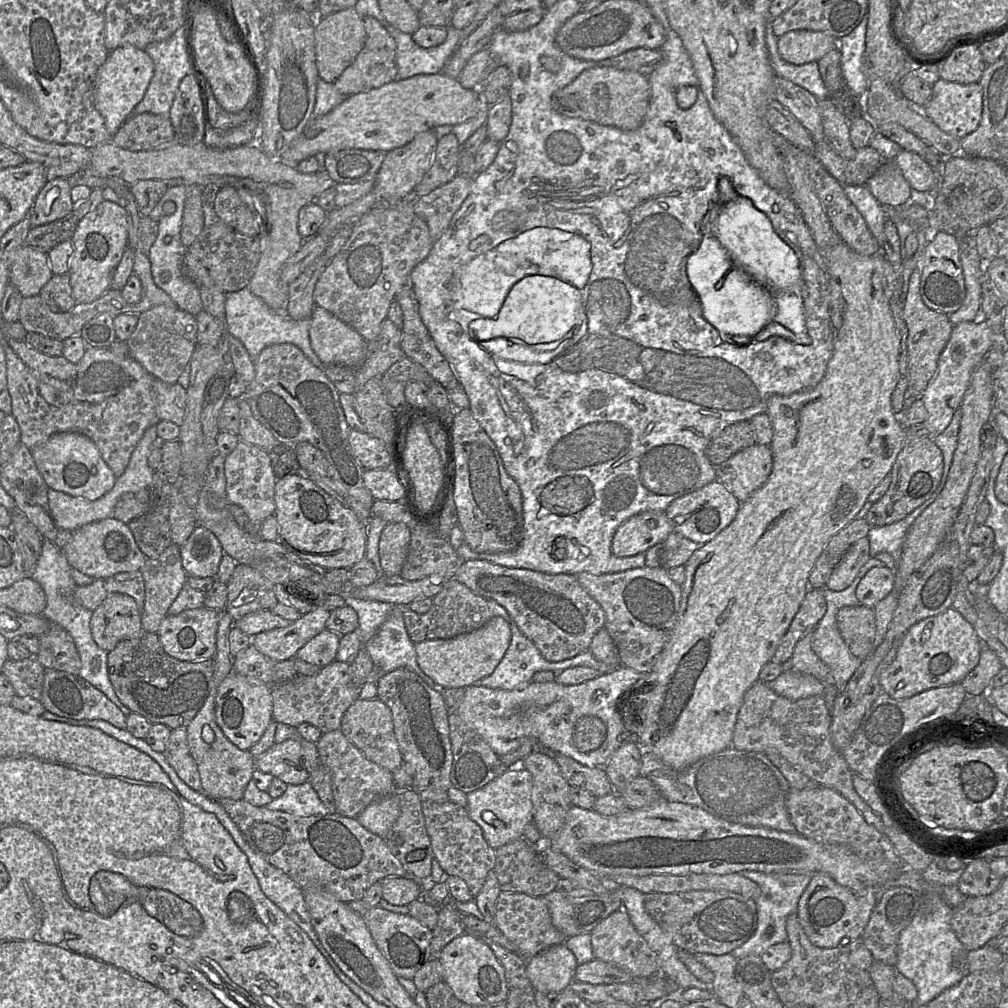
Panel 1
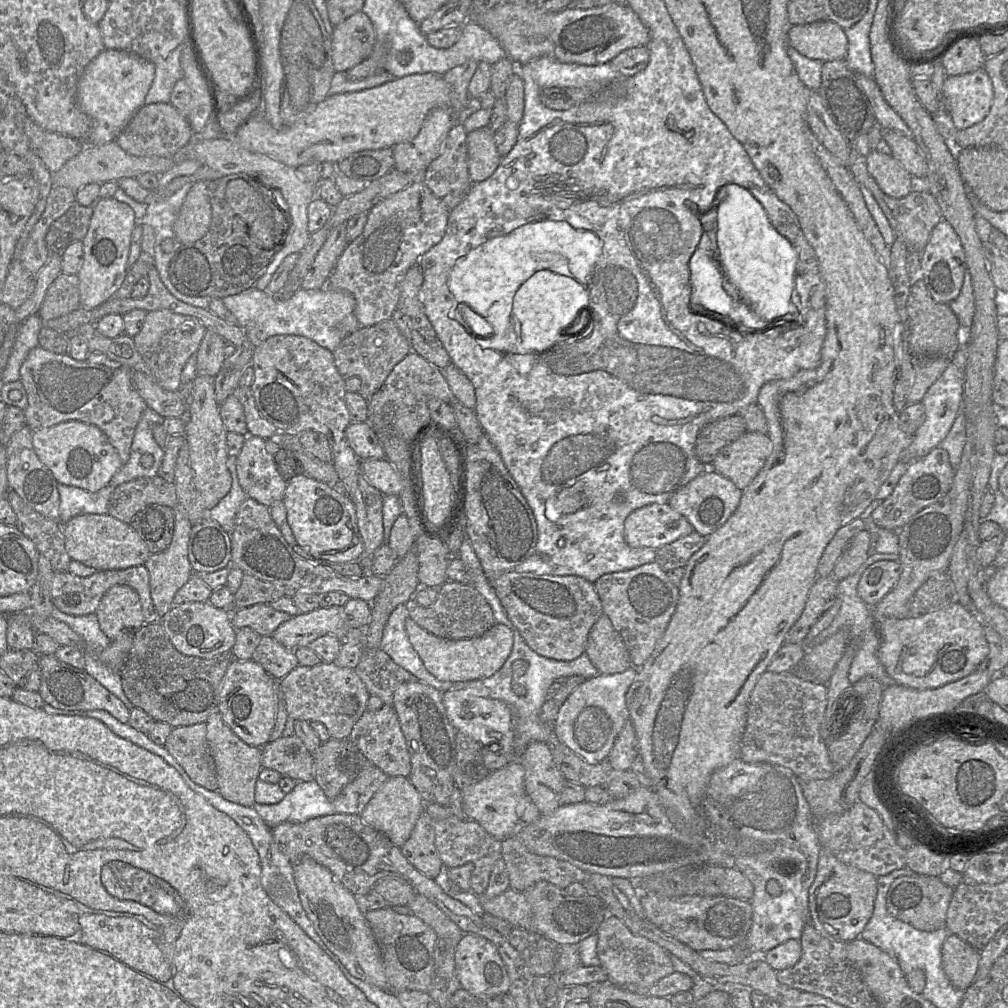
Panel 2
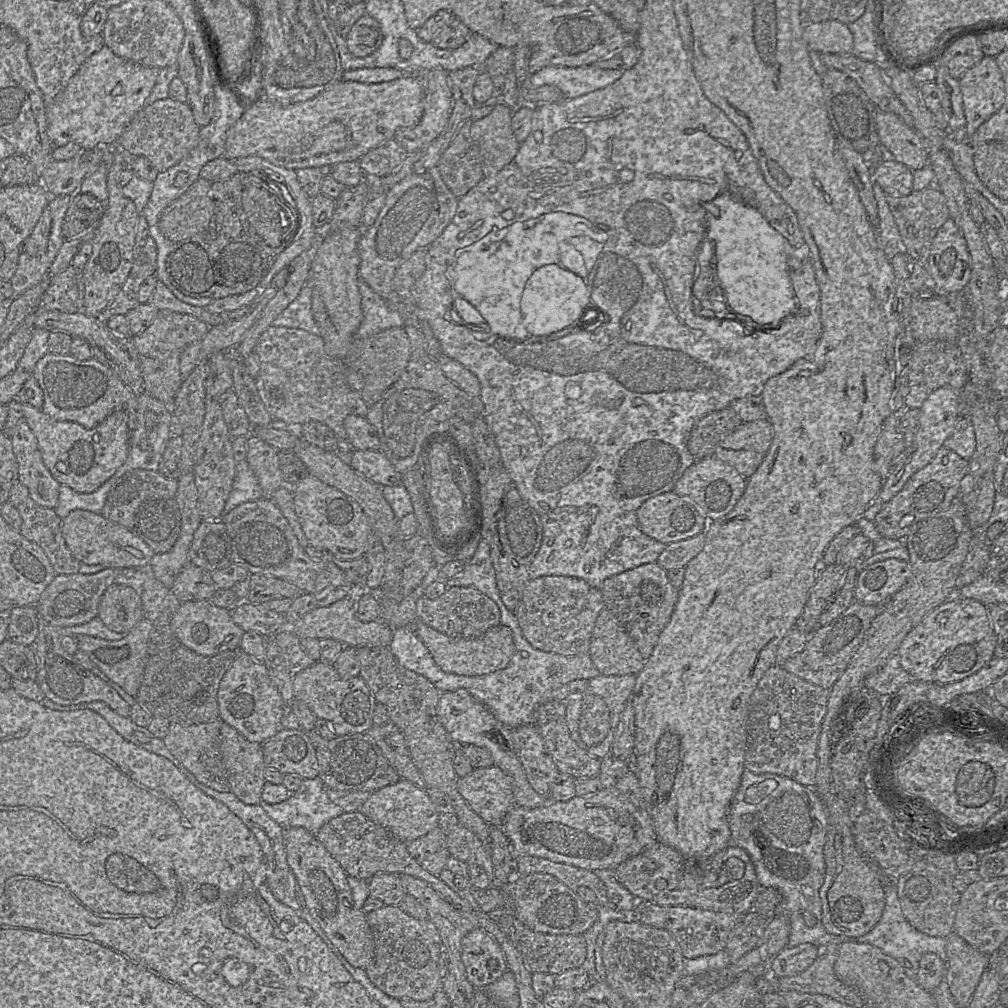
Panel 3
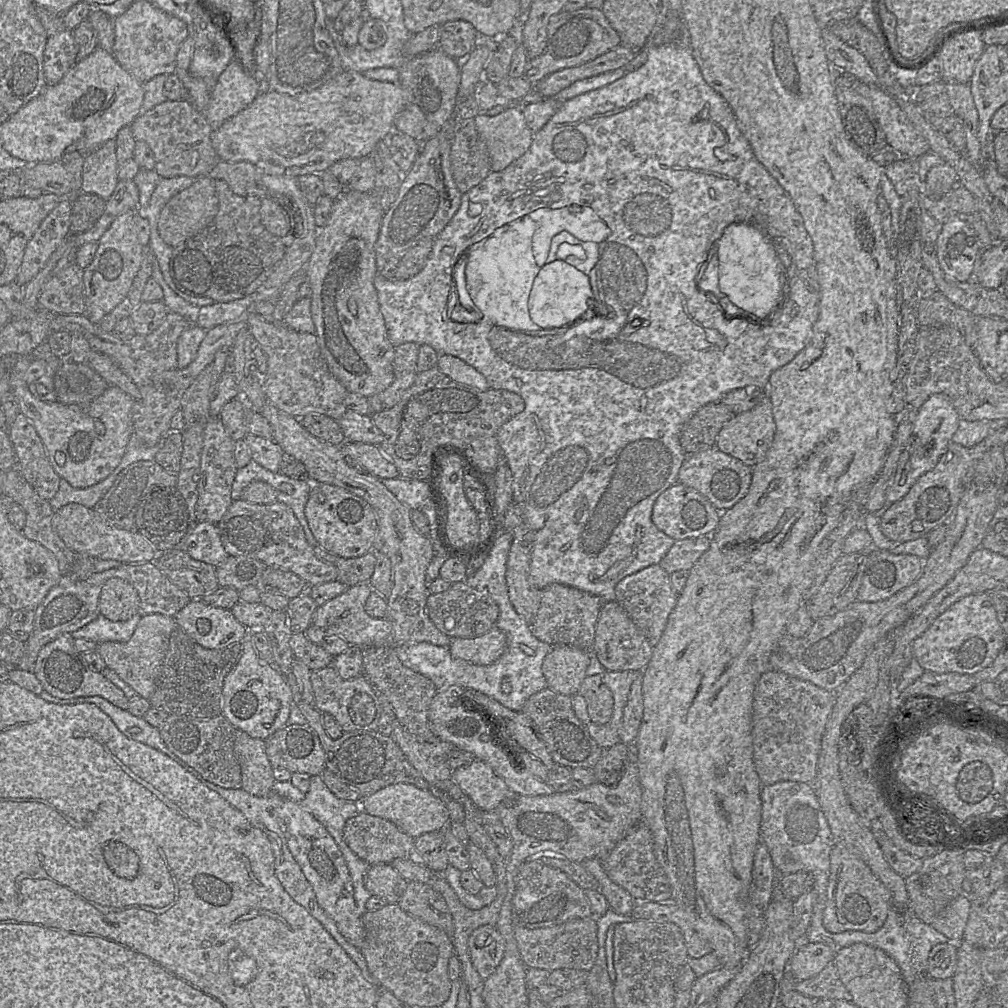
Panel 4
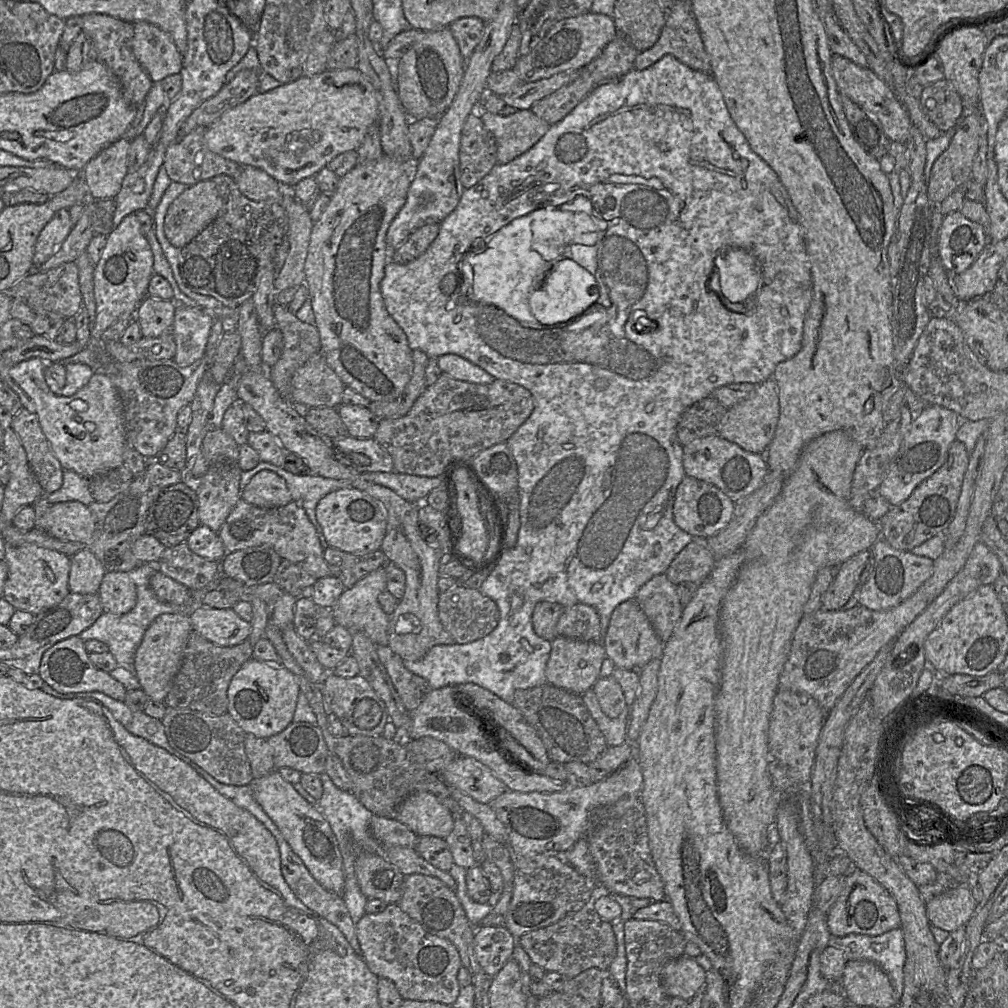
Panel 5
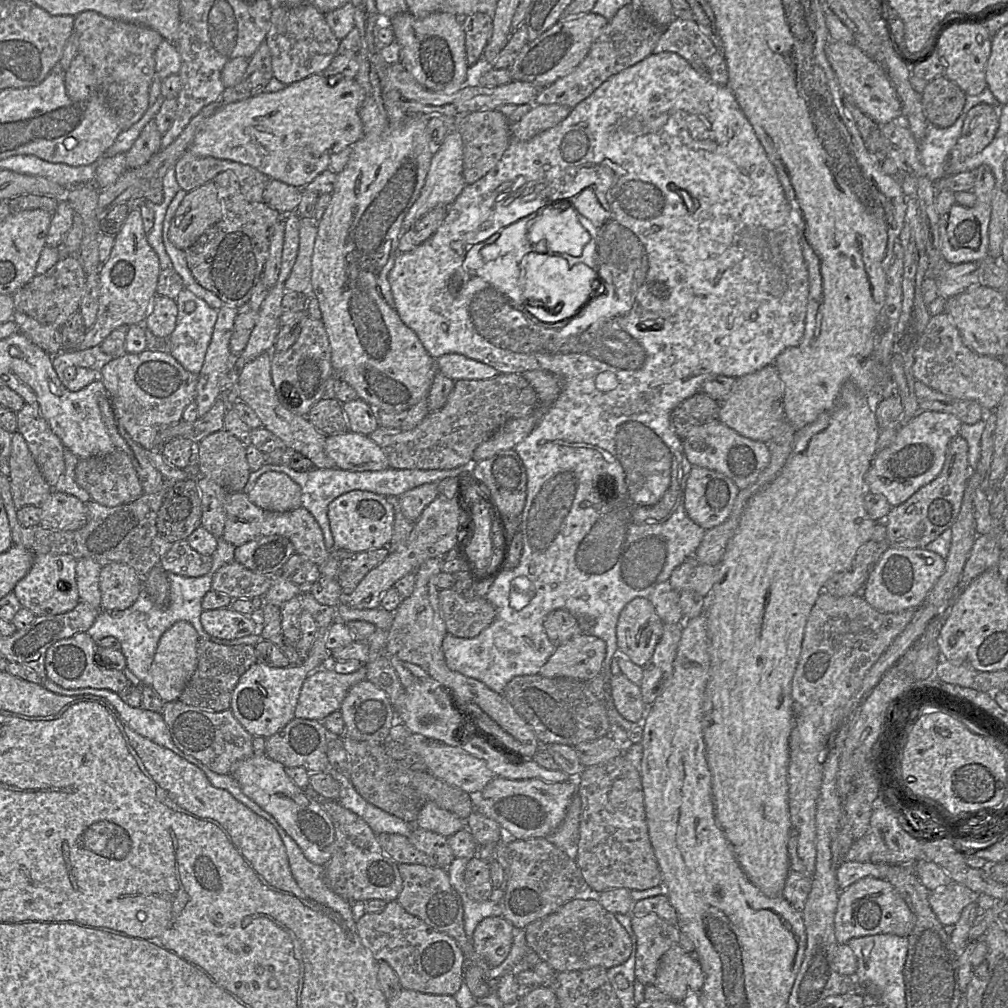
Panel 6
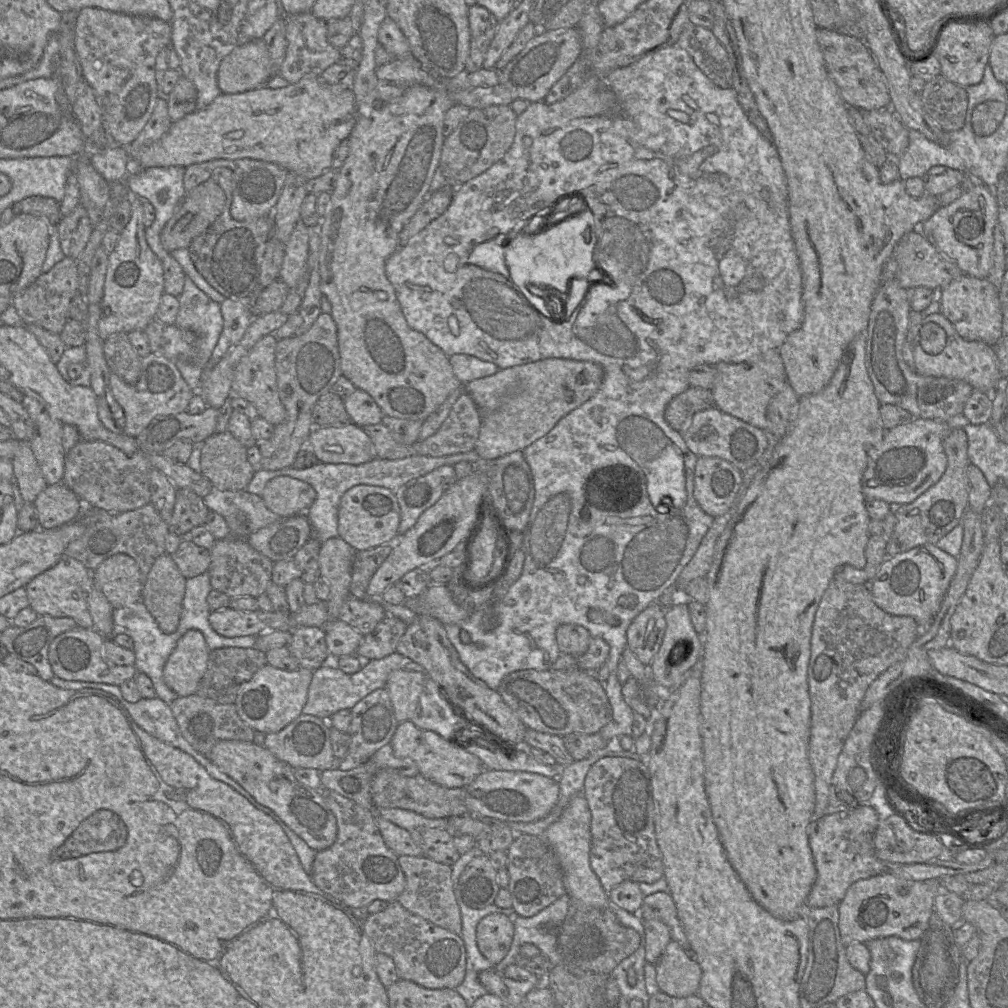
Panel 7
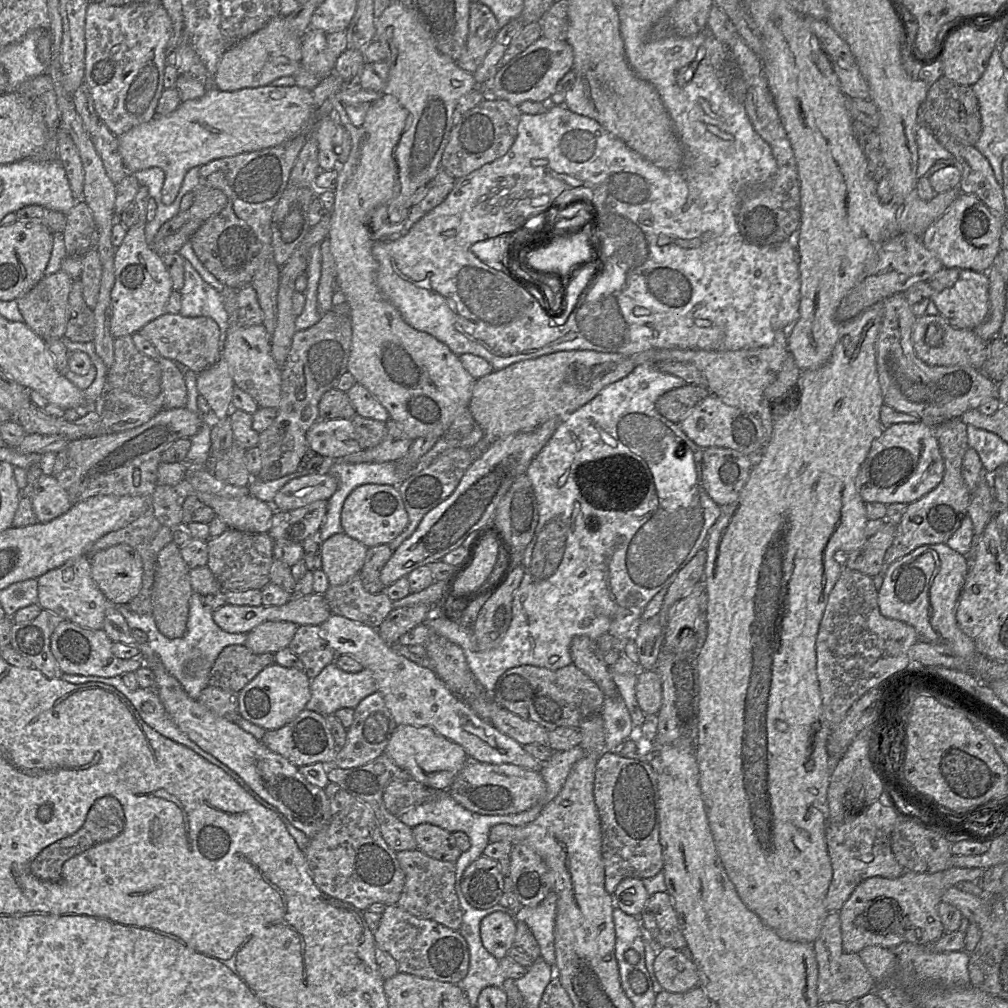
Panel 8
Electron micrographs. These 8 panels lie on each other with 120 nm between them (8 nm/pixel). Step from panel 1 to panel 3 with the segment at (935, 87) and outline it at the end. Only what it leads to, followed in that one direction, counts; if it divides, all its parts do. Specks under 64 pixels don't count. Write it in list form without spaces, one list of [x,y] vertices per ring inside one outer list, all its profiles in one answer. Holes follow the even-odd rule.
[[[984,56],[978,64],[965,71],[958,82],[966,120],[966,137],[969,138],[1002,107],[1004,82],[992,56]]]

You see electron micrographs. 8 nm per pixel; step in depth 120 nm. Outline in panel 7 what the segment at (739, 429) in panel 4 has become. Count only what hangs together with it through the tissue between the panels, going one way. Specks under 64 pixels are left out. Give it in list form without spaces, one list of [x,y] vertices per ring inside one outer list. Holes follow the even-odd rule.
[[[779,349],[769,350],[742,363],[719,362],[715,365],[716,377],[711,388],[715,406],[754,427],[767,430],[767,406],[786,384],[784,365]]]

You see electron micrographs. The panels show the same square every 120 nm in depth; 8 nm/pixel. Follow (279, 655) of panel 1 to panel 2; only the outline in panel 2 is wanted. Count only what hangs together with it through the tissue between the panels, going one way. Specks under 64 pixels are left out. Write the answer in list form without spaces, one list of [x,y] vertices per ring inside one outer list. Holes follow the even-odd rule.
[[[342,606],[329,608],[319,607],[309,613],[291,616],[273,632],[272,637],[284,647],[295,651],[299,647],[308,647],[311,642],[324,635],[334,635],[342,642],[365,644],[365,629],[350,628],[345,623],[345,613]]]

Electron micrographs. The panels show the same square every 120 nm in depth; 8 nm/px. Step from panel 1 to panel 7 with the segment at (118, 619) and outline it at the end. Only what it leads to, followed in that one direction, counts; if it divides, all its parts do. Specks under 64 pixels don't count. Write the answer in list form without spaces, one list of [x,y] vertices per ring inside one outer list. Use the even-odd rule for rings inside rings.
[[[123,553],[114,554],[91,572],[94,587],[103,593],[114,609],[141,600],[142,577],[132,557]]]

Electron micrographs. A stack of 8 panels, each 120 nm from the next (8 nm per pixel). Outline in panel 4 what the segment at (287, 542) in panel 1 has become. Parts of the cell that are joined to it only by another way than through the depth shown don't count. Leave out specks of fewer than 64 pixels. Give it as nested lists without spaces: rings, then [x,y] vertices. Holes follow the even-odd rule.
[[[312,483],[304,513],[312,534],[324,550],[343,558],[357,558],[373,550],[377,518],[364,499],[335,485]]]

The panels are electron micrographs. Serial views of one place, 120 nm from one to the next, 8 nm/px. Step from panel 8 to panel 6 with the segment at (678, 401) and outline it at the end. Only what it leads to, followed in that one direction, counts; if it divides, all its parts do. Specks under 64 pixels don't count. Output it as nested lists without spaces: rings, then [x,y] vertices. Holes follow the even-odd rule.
[[[702,391],[684,399],[670,414],[672,429],[682,440],[695,427],[718,420],[720,402]]]

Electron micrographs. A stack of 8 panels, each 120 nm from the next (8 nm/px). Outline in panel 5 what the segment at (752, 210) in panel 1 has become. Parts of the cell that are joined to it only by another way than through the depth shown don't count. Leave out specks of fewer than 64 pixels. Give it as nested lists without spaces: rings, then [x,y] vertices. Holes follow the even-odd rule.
[[[729,249],[718,255],[714,266],[718,269],[721,292],[731,302],[749,301],[761,285],[759,264],[743,249]]]

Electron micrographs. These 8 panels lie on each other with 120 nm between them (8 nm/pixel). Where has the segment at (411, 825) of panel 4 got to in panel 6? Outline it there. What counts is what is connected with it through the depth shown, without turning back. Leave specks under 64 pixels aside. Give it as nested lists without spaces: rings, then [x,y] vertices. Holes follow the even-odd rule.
[[[434,802],[425,803],[413,823],[415,827],[450,837],[465,828],[465,821]]]

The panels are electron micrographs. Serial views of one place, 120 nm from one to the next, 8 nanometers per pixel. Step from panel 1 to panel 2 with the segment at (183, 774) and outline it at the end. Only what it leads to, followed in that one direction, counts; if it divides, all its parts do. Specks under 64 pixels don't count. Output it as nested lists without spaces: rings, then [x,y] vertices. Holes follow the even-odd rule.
[[[206,722],[172,728],[164,747],[196,784],[216,791],[216,768],[207,740]]]

